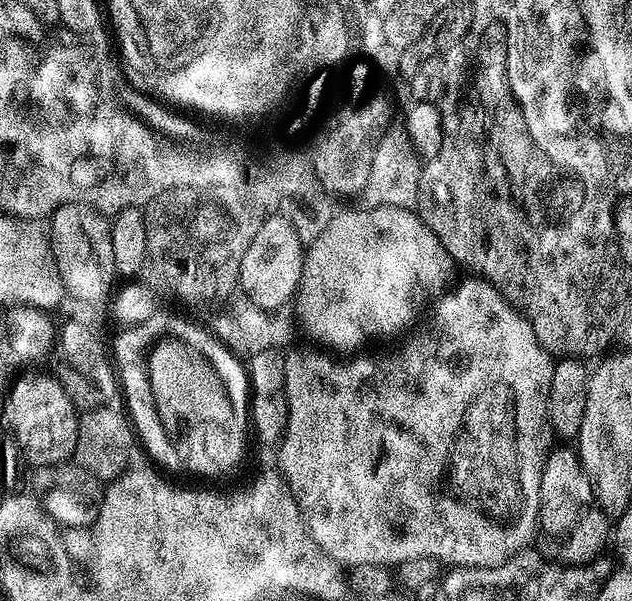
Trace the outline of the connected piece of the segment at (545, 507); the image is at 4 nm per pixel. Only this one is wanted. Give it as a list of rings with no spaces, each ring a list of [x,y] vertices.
[[[572,446],[557,447],[550,450],[545,457],[545,463],[541,467],[541,484],[539,485],[539,513],[537,514],[537,530],[535,543],[540,554],[554,563],[566,565],[581,565],[592,560],[593,555],[601,546],[607,543],[607,523],[605,527],[606,512],[594,502],[593,491],[589,485],[589,479],[585,476],[585,470],[581,468],[581,460]]]

